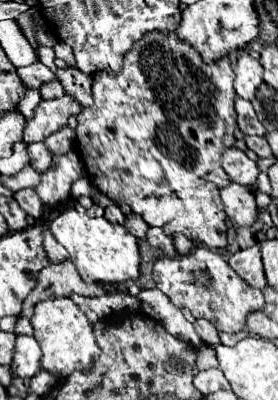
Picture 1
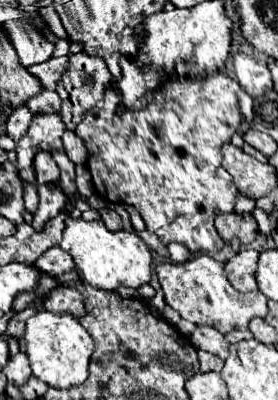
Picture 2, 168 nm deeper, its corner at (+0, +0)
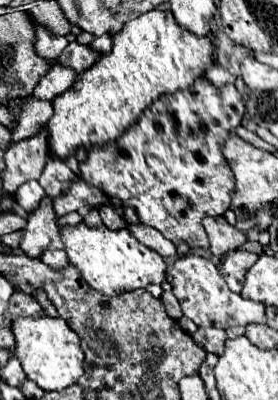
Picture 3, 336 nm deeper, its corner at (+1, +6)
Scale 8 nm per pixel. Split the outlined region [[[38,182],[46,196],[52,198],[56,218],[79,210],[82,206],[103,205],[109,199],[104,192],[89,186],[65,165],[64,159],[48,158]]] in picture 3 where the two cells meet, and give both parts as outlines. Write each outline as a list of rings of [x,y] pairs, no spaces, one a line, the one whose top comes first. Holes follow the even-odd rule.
[[[50,156],[38,182],[43,190],[45,190],[46,196],[53,199],[63,194],[63,191],[66,191],[70,187],[71,182],[77,177],[65,165],[64,159]]]
[[[77,177],[63,194],[52,199],[52,203],[56,218],[59,219],[82,206],[103,205],[108,199],[109,197],[99,188],[89,186],[83,178]]]

